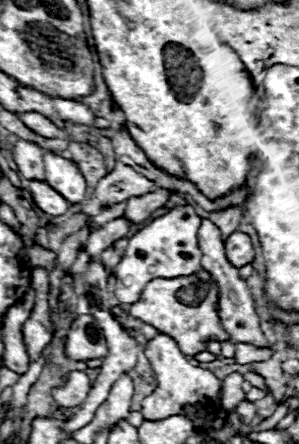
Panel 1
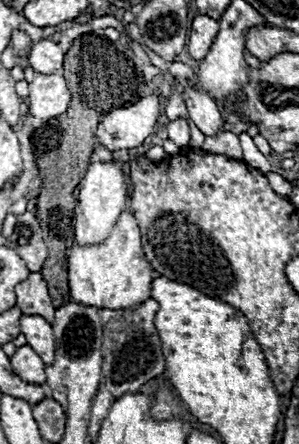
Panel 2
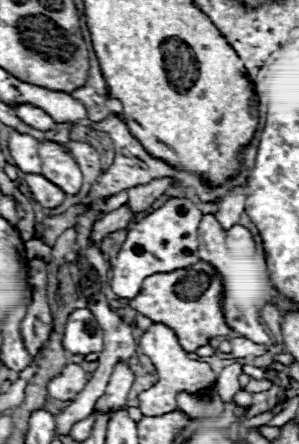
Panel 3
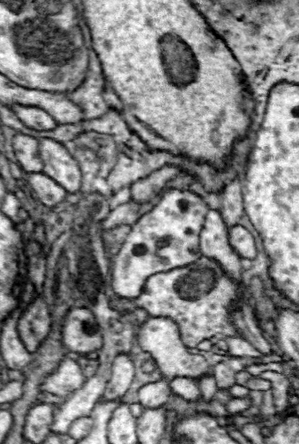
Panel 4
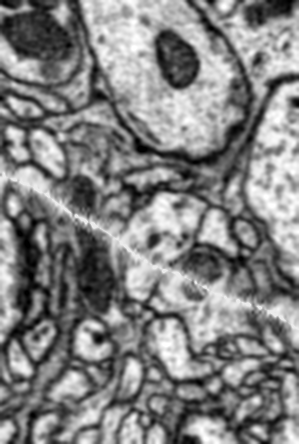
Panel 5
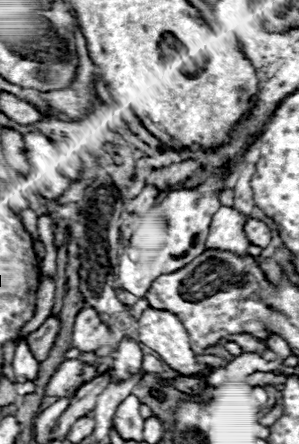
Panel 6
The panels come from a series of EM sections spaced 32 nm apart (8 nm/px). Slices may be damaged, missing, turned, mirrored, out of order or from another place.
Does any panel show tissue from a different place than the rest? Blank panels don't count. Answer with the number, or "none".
2

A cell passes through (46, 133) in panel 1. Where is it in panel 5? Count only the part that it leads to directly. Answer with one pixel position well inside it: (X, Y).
(24, 107)

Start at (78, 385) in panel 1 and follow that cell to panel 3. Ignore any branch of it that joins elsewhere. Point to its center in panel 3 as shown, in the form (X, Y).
(73, 381)

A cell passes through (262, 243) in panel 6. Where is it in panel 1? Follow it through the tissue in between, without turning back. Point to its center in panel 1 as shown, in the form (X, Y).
(238, 250)

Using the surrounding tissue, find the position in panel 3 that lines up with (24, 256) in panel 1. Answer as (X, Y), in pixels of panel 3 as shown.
(21, 250)

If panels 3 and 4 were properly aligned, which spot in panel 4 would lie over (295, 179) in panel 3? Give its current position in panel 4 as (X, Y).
(290, 180)

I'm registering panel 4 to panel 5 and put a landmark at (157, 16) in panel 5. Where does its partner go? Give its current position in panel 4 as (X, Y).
(160, 17)

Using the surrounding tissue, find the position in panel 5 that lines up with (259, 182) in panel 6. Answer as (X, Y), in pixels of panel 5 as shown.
(251, 182)

